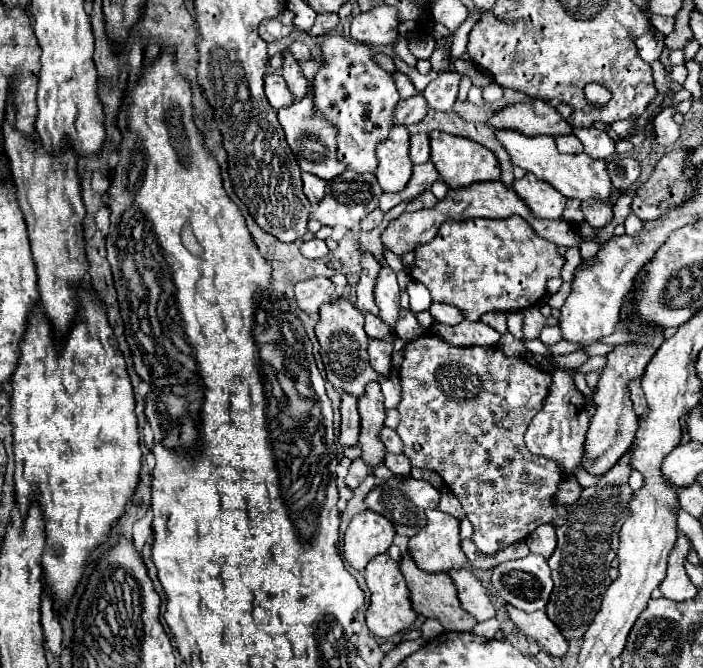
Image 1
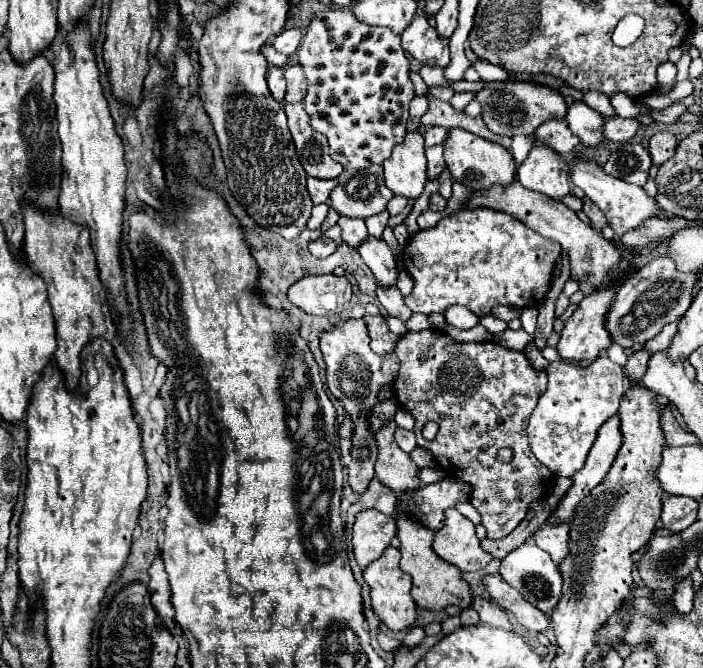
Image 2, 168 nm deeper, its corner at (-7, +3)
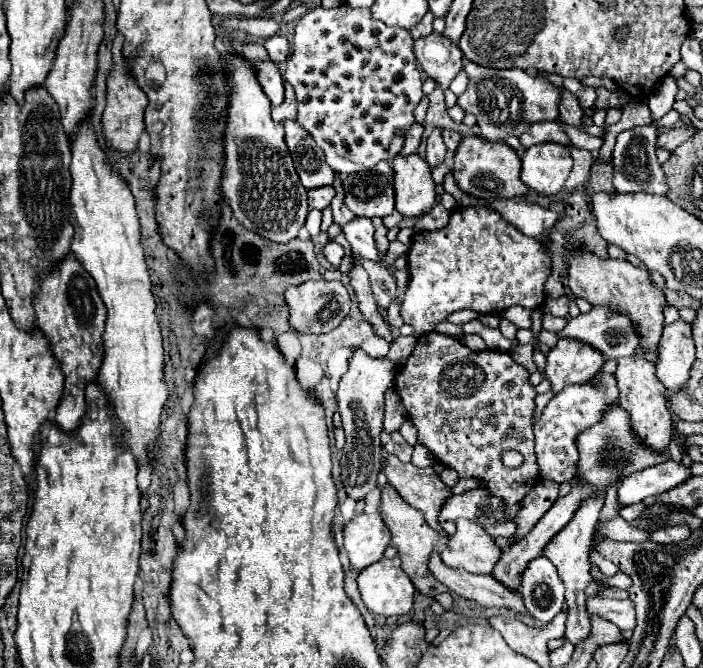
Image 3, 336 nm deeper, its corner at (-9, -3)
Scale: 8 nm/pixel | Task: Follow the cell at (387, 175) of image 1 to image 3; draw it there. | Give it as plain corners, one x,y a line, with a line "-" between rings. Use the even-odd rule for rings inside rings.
417,154
395,156
395,208
403,216
421,216
435,204
435,184
429,164

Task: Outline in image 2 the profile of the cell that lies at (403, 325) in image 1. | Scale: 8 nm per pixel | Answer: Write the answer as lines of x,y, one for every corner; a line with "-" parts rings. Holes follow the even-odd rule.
391,286
391,288
377,288
377,300
381,304
381,308
389,314
389,316
395,316
399,320
407,320
411,316
411,310
405,306
403,302
403,296
401,292
397,290
397,286

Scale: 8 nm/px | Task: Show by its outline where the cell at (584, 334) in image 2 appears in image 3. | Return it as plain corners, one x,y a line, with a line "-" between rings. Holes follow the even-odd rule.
561,338
547,354
545,378
551,382
553,392
561,392
569,384
583,384
591,380
605,364
605,358
591,344

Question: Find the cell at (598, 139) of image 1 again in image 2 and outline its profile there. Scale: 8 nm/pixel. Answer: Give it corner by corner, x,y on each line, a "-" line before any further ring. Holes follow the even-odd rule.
573,102
567,108
565,122
573,130
573,134
579,136
579,140
583,144
597,146
599,142
603,142
603,134
601,134
603,116
599,112
595,112
593,108
589,108
585,102

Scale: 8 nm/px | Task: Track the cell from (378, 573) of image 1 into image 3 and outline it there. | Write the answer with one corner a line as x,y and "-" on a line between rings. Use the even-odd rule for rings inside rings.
381,558
361,570
357,578
361,600
377,616
407,616
413,610
415,586
401,570
401,560

